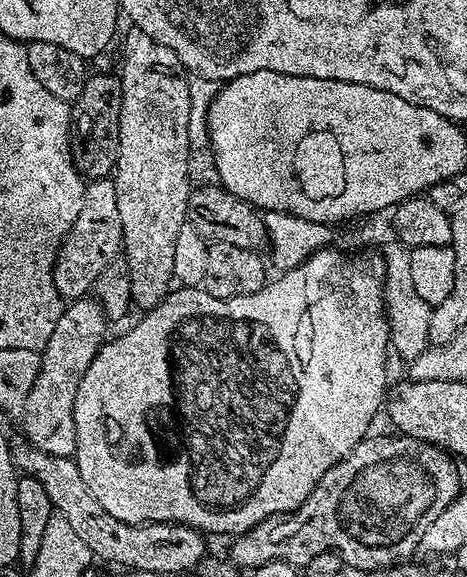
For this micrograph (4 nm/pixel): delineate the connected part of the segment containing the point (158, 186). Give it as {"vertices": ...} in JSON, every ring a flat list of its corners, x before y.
{"vertices":[[131,27,122,44,122,97,120,98,120,150,114,163,112,179,116,186,116,210,120,210,122,252,126,256,124,271,130,280,130,299,138,310,149,310,166,297,175,283,172,261,180,226,187,224,186,211,192,181,190,181,189,126,191,105,188,69,168,50,148,34]]}

